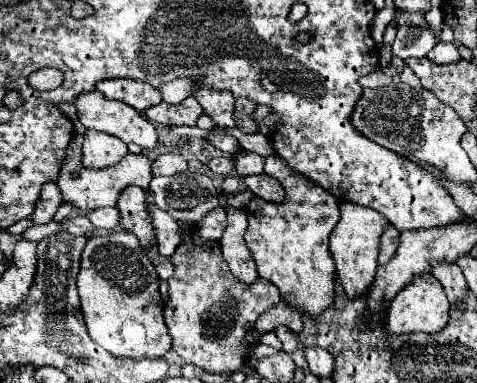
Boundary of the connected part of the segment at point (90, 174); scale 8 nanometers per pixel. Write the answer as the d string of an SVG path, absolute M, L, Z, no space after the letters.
M74 134L72 142L68 144L66 150L66 160L64 166L60 170L60 178L56 180L62 198L66 204L70 204L72 208L80 210L80 212L88 212L88 210L96 210L102 206L116 206L122 190L126 186L140 186L140 188L148 188L150 180L152 180L152 172L150 172L150 160L144 154L126 154L122 158L122 162L102 168L102 170L92 170L92 168L84 168L82 166L82 136Z

